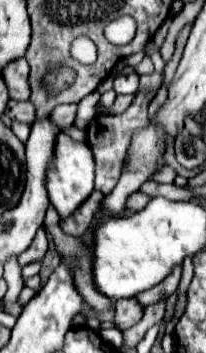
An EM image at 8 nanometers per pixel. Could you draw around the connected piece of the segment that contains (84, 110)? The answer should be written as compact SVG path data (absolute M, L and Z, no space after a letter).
M95 91L88 94L79 102L79 114L77 114L77 120L75 120L75 126L77 128L87 128L89 126L89 120L93 120L97 116L95 110L96 104L100 101L100 94Z

